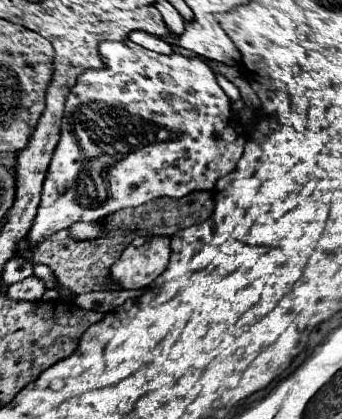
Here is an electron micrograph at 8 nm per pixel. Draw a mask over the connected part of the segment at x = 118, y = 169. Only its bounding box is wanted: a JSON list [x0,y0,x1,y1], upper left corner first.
[27,39,245,249]

